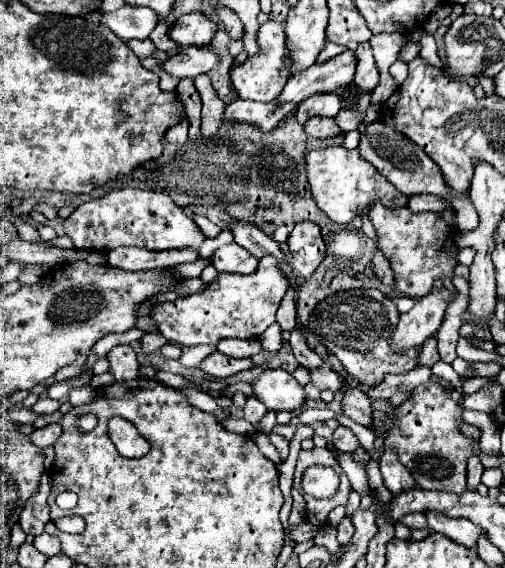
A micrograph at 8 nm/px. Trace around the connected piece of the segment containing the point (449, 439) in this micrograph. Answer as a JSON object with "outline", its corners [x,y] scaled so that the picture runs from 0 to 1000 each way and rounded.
{"outline":[[[846,671],[842,678],[826,681],[814,695],[810,706],[802,706],[798,713],[790,713],[786,720],[774,717],[770,706],[735,706],[739,713],[739,738],[747,741],[743,748],[743,762],[754,759],[754,748],[766,745],[766,766],[762,766],[762,790],[786,790],[790,812],[814,829],[822,850],[838,861],[853,861],[853,864],[893,864],[893,868],[917,868],[925,861],[925,805],[945,801],[949,798],[949,780],[937,780],[933,773],[925,773],[913,759],[913,717],[905,713],[905,706],[897,706],[881,685],[869,674]]]}

